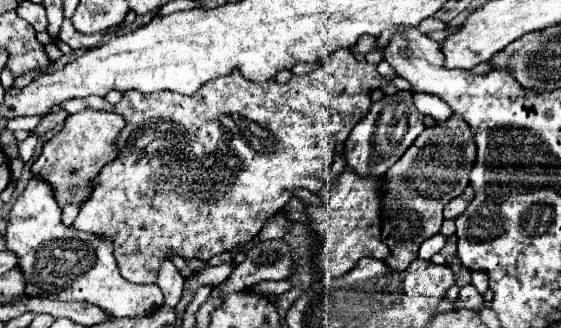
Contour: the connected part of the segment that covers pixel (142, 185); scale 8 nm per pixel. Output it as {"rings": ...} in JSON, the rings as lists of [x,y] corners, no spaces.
{"rings":[[[344,48],[324,60],[322,68],[316,68],[308,76],[292,76],[286,84],[278,84],[276,80],[252,84],[250,80],[232,74],[204,84],[204,88],[192,96],[182,96],[178,92],[142,94],[128,90],[114,106],[98,96],[66,100],[59,106],[68,114],[94,108],[116,112],[126,120],[126,128],[118,138],[118,158],[102,168],[96,178],[98,186],[90,200],[80,208],[80,214],[70,228],[110,240],[120,274],[128,282],[156,284],[160,264],[170,256],[206,262],[238,242],[256,236],[262,224],[290,202],[296,188],[308,188],[308,178],[330,168],[334,156],[342,152],[352,128],[372,106],[372,100],[364,100],[364,94],[380,90],[390,80],[392,76],[380,76],[374,64],[358,62],[350,50]]]}

